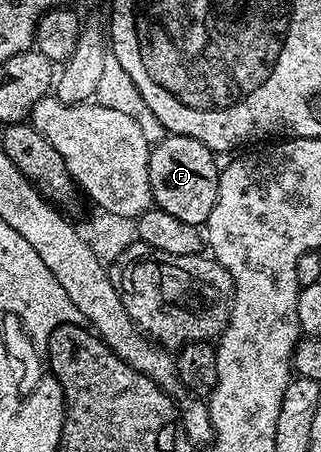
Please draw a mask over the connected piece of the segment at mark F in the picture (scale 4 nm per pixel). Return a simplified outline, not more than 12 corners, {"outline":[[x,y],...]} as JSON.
{"outline":[[201,140],[151,146],[152,203],[202,227],[221,166]]}

